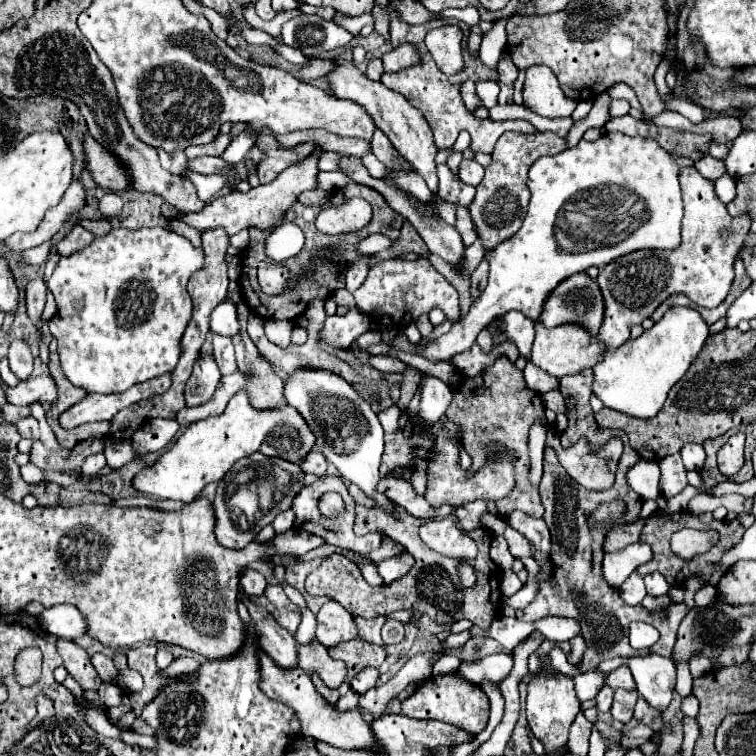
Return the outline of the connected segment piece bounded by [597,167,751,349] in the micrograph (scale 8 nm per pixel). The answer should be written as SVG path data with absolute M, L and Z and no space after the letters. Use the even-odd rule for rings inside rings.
M683 167L679 171L679 181L685 201L681 245L673 251L633 251L613 263L607 263L597 275L605 301L605 317L599 329L599 339L603 339L609 349L623 345L629 339L629 329L647 319L673 293L683 293L701 307L717 307L731 289L733 263L739 257L743 241L749 233L751 219L747 215L731 217L715 195L713 183L701 177L695 167Z

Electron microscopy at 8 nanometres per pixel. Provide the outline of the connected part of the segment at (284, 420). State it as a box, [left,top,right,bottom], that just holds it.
[133,391,313,503]

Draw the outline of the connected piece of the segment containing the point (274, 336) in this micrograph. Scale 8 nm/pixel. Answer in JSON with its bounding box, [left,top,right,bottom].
[265,321,293,347]

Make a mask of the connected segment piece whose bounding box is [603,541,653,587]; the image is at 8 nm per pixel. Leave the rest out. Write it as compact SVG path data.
M631 543L619 551L605 553L603 559L603 577L613 585L619 587L627 575L631 575L639 565L649 563L653 557L653 551L647 543Z

